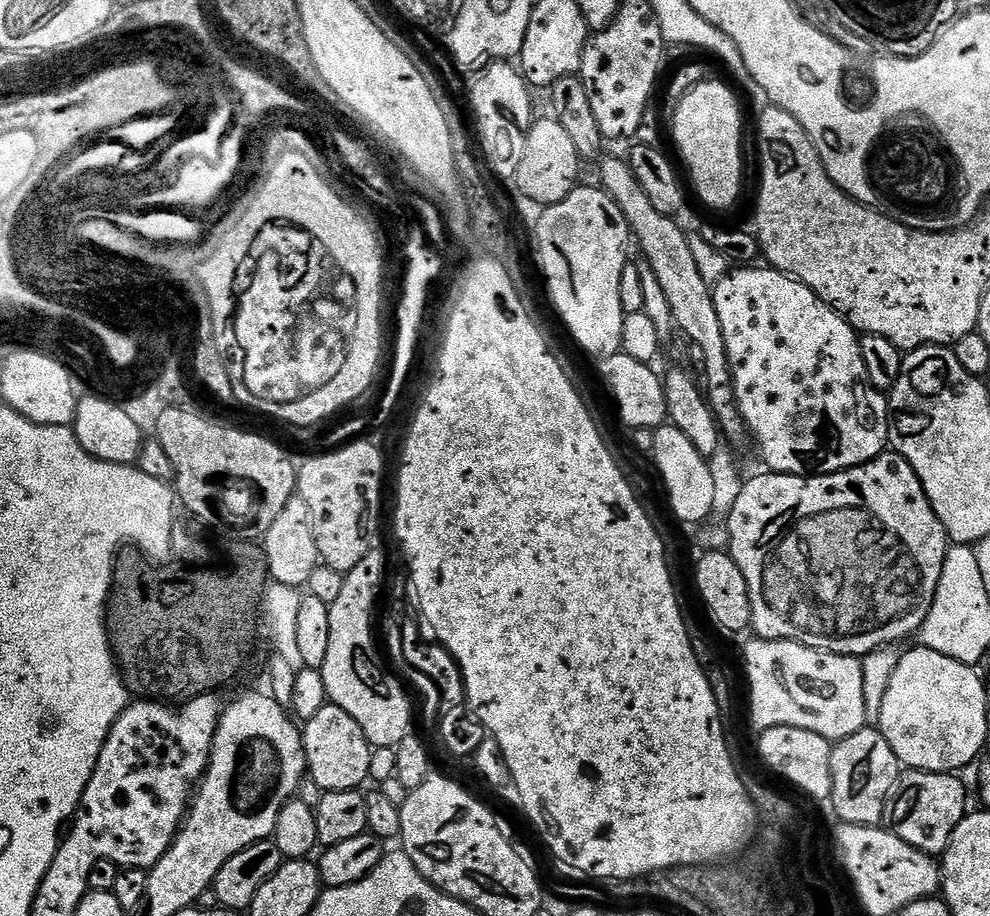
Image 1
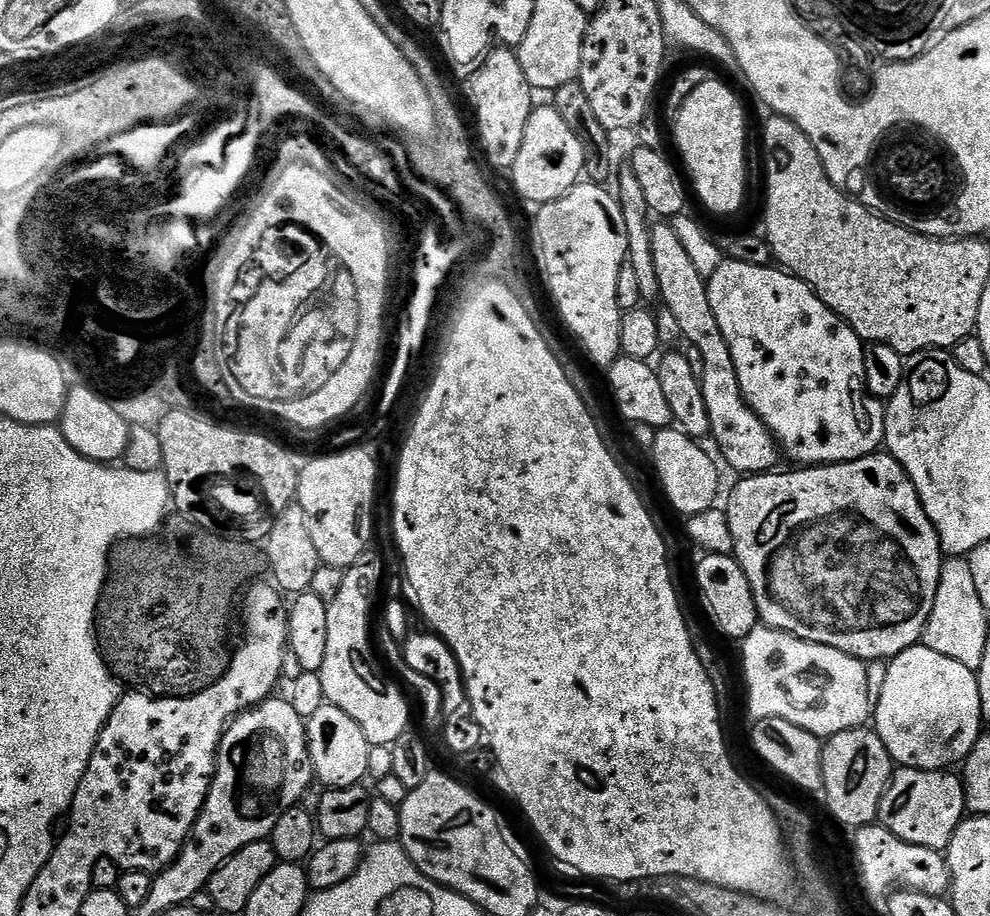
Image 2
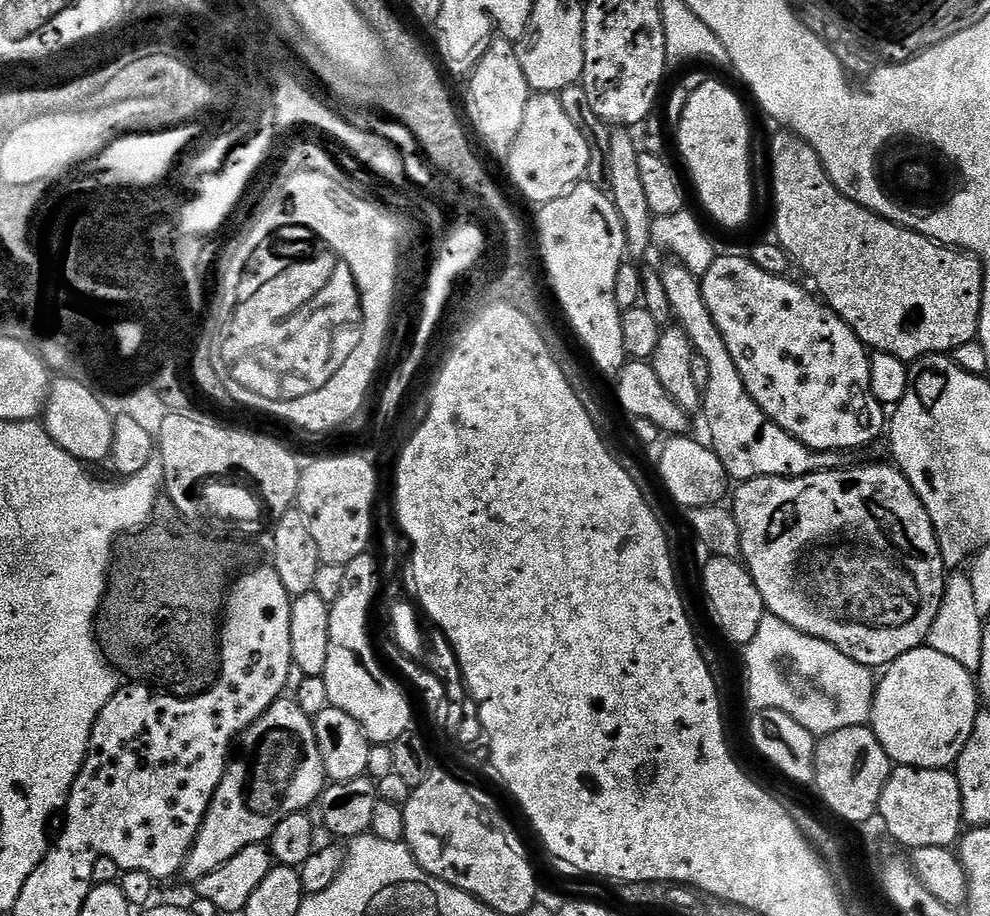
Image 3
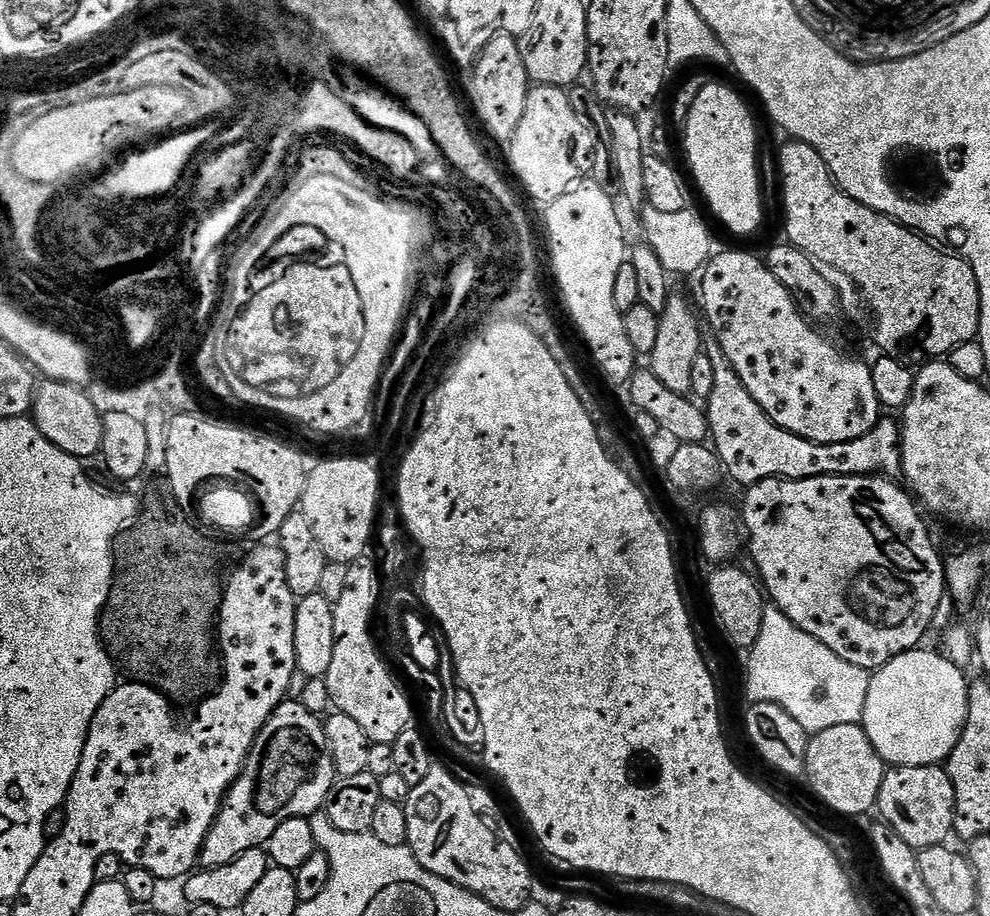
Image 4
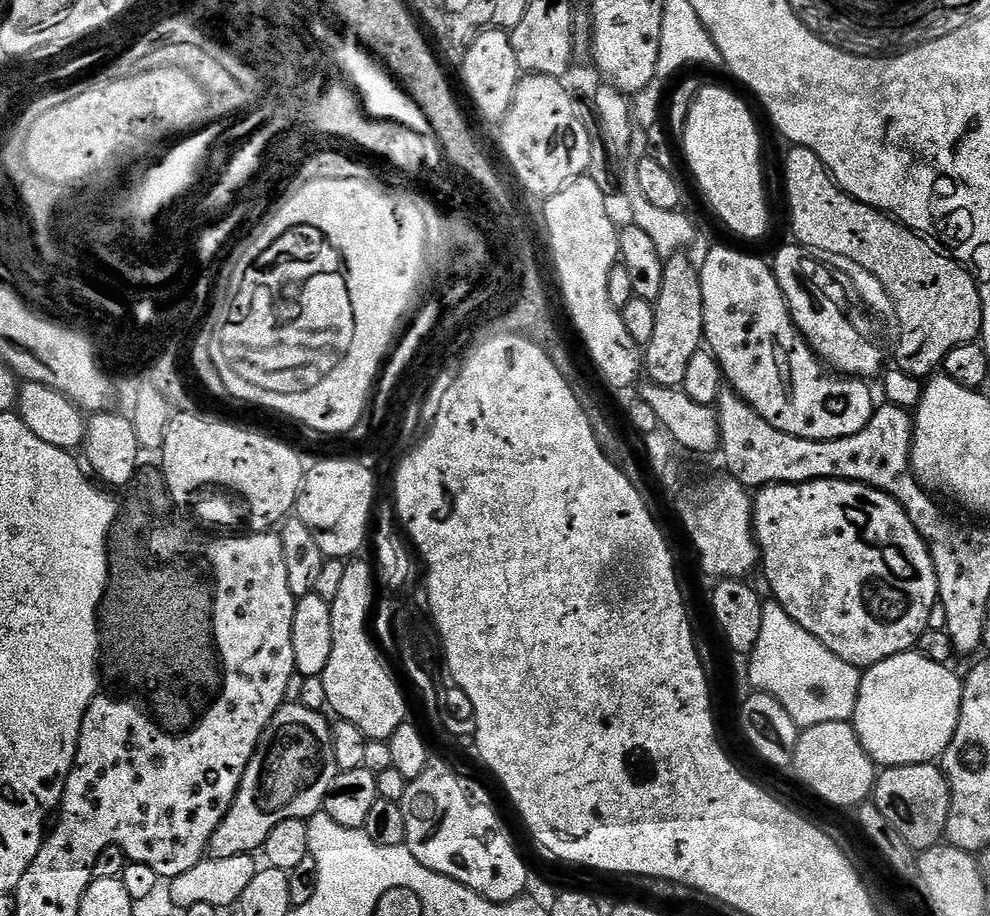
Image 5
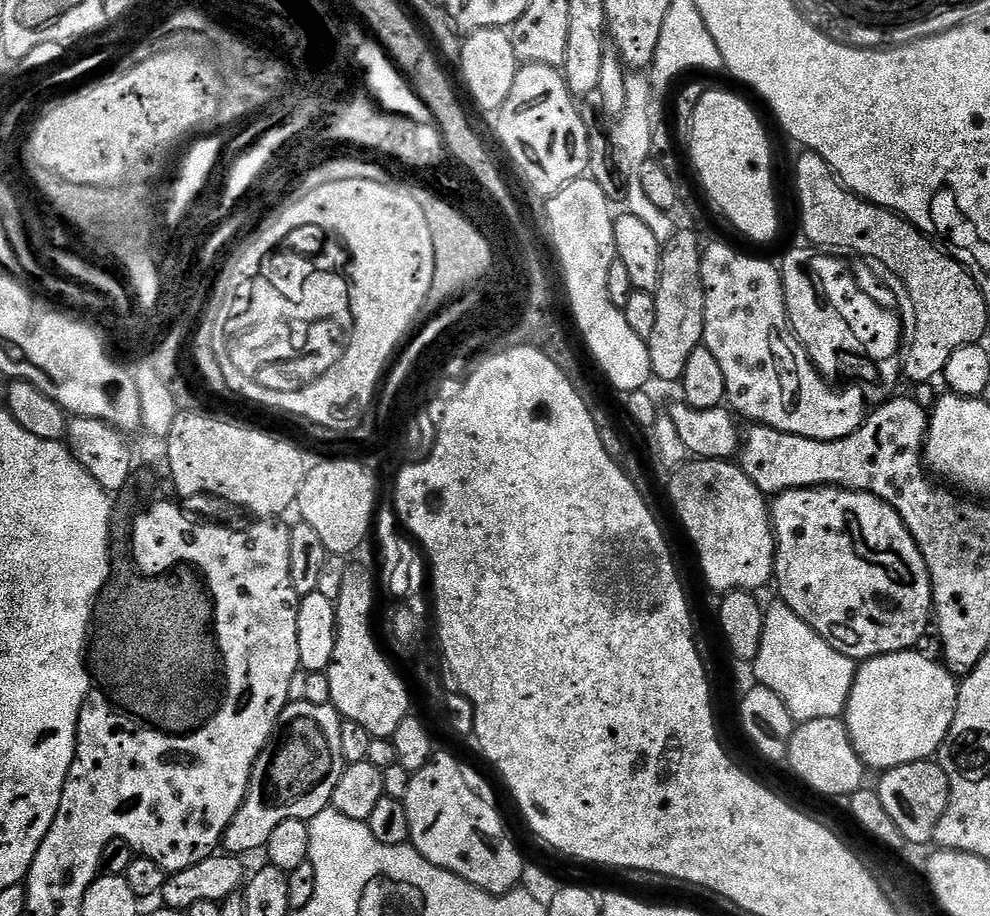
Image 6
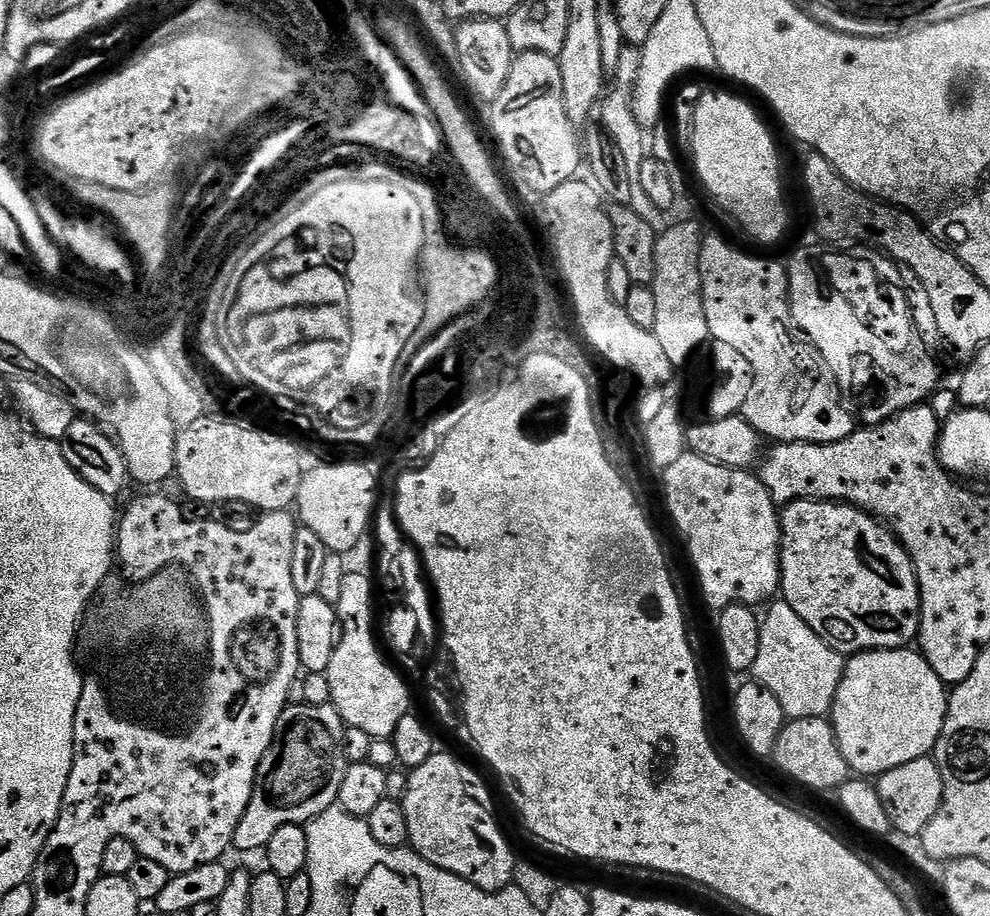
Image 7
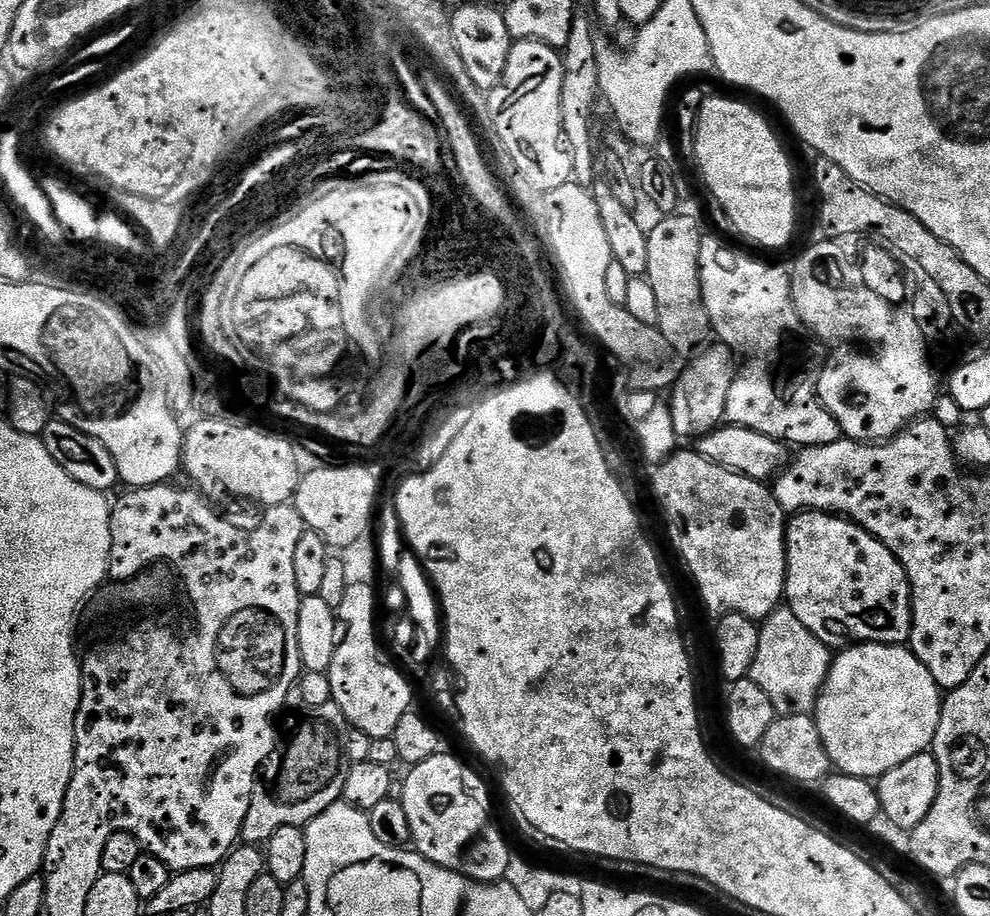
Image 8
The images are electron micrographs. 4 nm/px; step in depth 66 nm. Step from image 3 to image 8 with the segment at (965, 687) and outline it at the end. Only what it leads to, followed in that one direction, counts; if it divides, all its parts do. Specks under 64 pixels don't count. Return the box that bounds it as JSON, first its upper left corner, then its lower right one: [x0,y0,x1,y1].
[814,644,942,781]

